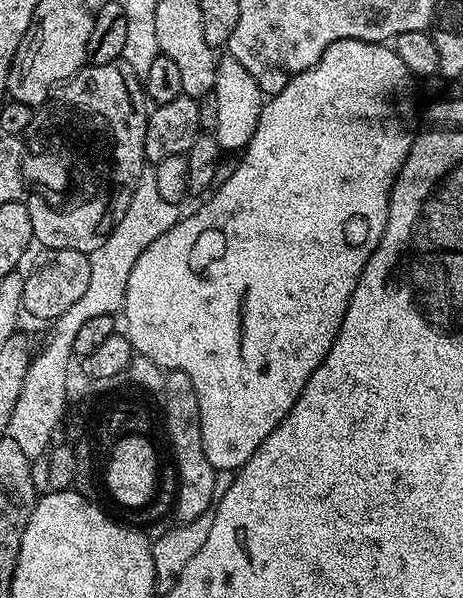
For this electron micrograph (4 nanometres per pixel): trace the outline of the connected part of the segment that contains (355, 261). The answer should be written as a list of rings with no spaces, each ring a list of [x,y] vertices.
[[[345,39],[328,45],[324,57],[320,57],[316,65],[292,77],[280,93],[263,102],[260,121],[256,121],[256,133],[252,133],[252,141],[241,152],[236,173],[232,173],[226,184],[217,187],[199,211],[192,212],[187,219],[186,216],[179,218],[168,233],[156,237],[156,241],[140,253],[136,265],[132,265],[124,308],[126,335],[135,347],[133,350],[156,361],[158,367],[188,373],[196,388],[196,401],[200,401],[200,437],[204,441],[204,453],[217,472],[237,471],[252,453],[256,453],[256,449],[260,449],[264,437],[268,437],[268,433],[284,421],[292,405],[296,405],[304,385],[308,385],[308,377],[312,377],[320,361],[328,357],[328,349],[332,349],[332,341],[336,341],[336,333],[340,333],[344,313],[348,313],[348,301],[352,301],[352,293],[356,293],[356,281],[360,281],[360,273],[364,273],[364,265],[368,265],[368,257],[372,257],[386,228],[392,185],[414,144],[416,126],[410,82],[410,70],[404,61],[400,61],[393,46],[359,39]]]

